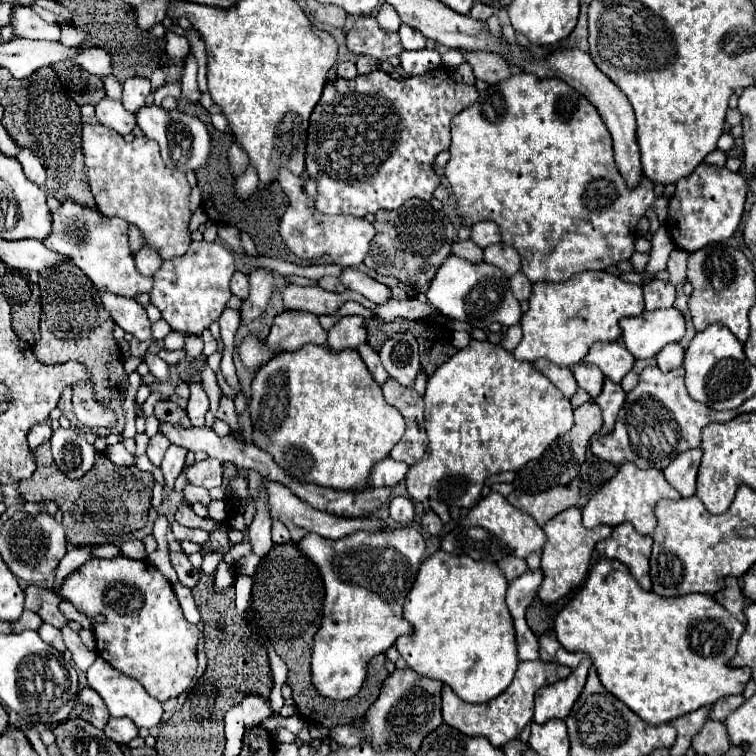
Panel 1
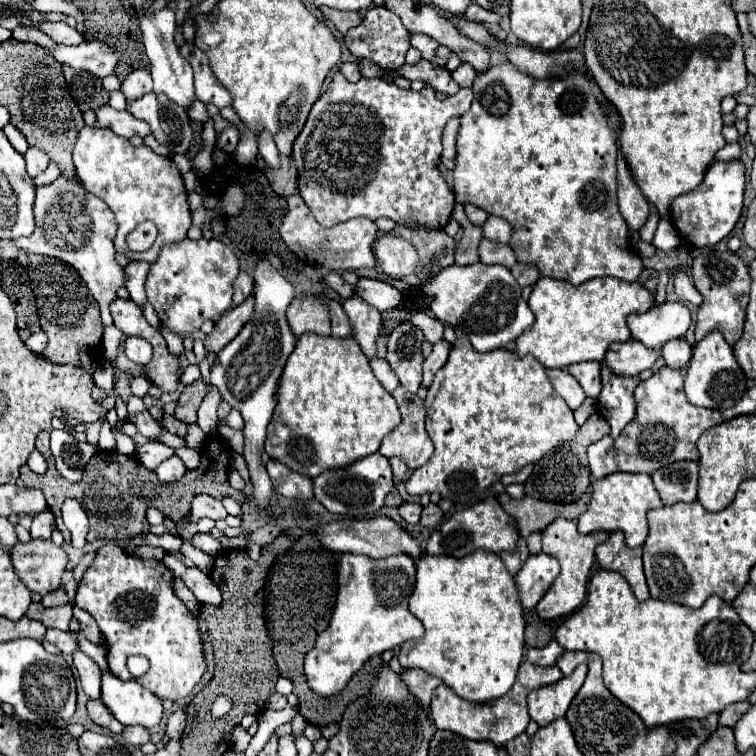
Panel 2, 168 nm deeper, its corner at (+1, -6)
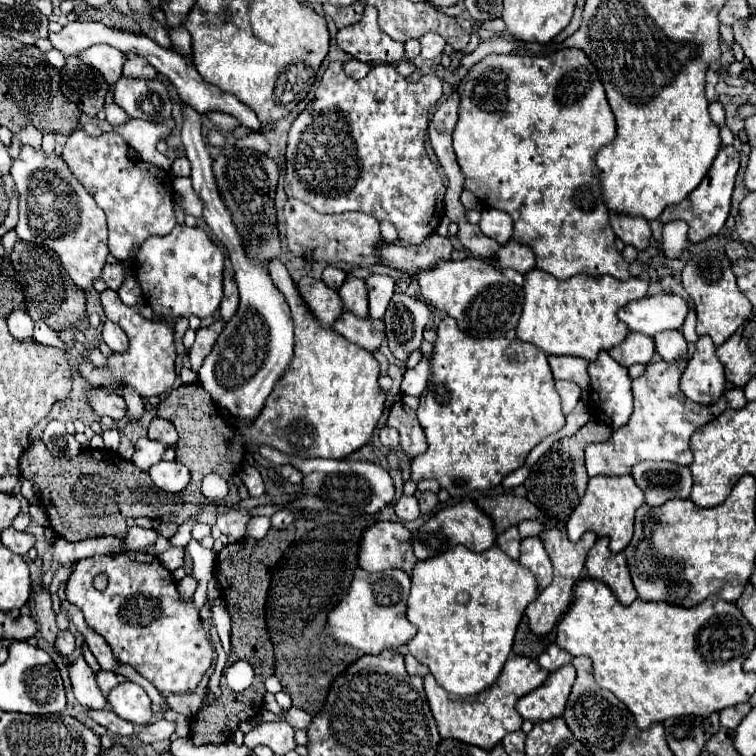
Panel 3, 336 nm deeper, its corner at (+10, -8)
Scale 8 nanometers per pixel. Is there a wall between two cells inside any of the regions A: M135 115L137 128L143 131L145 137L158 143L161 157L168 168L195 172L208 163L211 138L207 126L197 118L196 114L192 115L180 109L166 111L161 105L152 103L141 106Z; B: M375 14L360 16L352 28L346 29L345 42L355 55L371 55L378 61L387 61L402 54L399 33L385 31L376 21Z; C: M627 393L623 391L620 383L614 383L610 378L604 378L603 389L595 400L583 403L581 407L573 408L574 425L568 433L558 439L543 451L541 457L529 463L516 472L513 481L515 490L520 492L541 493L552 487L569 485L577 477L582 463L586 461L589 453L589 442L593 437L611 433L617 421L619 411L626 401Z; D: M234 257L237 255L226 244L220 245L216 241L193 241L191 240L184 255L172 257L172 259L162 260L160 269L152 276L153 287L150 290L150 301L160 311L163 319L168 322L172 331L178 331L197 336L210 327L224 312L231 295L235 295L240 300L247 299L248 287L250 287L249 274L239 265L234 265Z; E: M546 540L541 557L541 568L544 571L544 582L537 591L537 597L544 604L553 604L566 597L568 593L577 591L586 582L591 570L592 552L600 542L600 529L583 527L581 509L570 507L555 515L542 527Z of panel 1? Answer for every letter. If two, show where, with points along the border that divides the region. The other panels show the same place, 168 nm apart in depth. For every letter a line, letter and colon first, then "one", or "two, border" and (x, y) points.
A: one
B: one
C: two, border (595, 400), (600, 407), (602, 415), (602, 425), (598, 431), (599, 434)
D: two, border (239, 268), (230, 276), (229, 280), (229, 289), (233, 293)
E: one

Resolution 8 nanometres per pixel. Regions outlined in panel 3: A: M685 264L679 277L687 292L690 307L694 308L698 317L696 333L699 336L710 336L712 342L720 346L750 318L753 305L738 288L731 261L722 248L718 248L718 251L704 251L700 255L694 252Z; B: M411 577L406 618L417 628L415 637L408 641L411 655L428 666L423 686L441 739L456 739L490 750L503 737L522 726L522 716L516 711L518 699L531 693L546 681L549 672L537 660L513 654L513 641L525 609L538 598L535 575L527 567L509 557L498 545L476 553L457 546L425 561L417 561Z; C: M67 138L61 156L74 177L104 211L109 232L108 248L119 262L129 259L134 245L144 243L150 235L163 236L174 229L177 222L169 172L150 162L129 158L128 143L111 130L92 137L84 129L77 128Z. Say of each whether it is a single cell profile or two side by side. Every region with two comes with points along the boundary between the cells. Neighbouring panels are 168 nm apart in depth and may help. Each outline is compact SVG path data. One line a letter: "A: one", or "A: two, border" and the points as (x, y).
A: one
B: two, border (512, 654), (503, 663), (495, 680), (472, 695), (459, 696), (449, 692), (429, 673)
C: one

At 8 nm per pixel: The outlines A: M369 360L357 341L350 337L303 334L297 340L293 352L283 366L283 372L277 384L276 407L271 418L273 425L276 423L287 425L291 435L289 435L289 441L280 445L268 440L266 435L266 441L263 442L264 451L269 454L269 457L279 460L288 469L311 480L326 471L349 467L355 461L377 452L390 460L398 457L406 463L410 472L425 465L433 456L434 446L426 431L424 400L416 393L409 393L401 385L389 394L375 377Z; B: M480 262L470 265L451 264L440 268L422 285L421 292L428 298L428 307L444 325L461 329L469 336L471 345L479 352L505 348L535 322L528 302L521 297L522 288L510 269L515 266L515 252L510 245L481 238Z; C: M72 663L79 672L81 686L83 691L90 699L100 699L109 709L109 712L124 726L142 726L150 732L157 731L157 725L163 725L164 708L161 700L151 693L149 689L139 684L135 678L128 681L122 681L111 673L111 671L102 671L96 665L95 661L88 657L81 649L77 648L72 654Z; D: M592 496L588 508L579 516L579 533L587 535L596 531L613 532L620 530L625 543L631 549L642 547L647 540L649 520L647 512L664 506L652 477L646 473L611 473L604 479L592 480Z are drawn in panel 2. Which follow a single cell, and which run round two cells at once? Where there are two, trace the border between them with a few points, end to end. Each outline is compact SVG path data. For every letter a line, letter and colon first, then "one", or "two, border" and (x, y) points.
A: two, border (390, 394), (401, 415), (401, 420), (382, 441), (378, 449), (379, 451)
B: two, border (479, 262), (501, 264), (509, 269)
C: two, border (102, 671), (100, 674), (100, 698)
D: one

